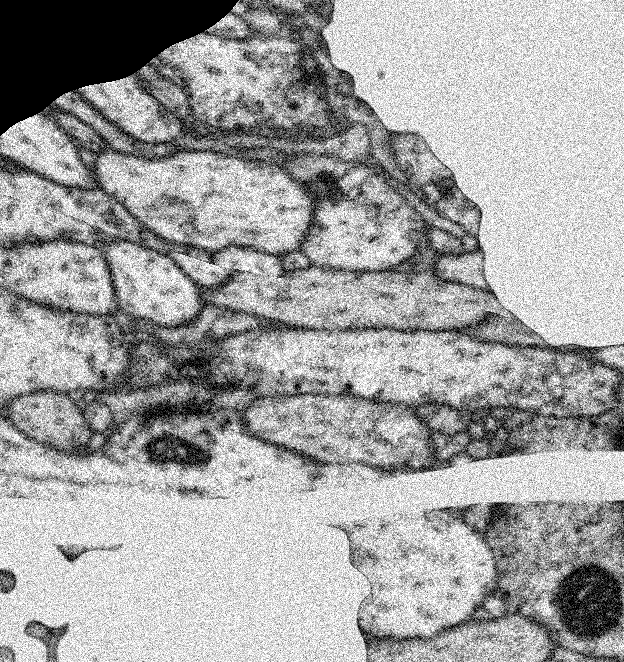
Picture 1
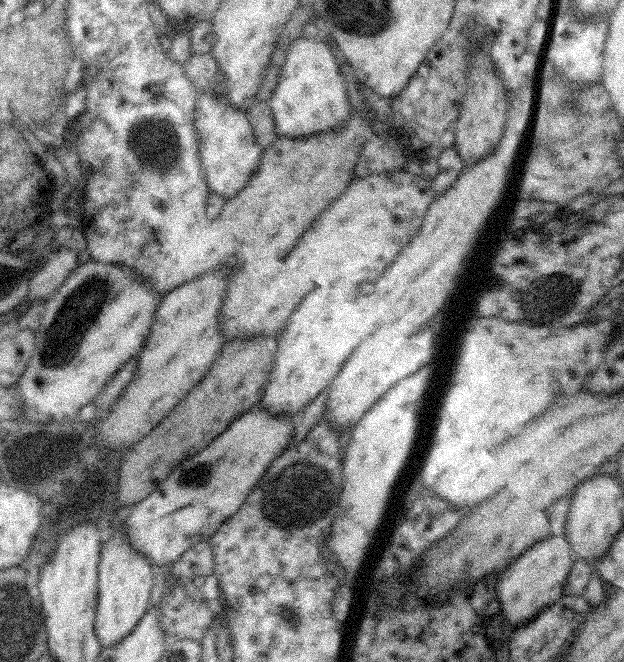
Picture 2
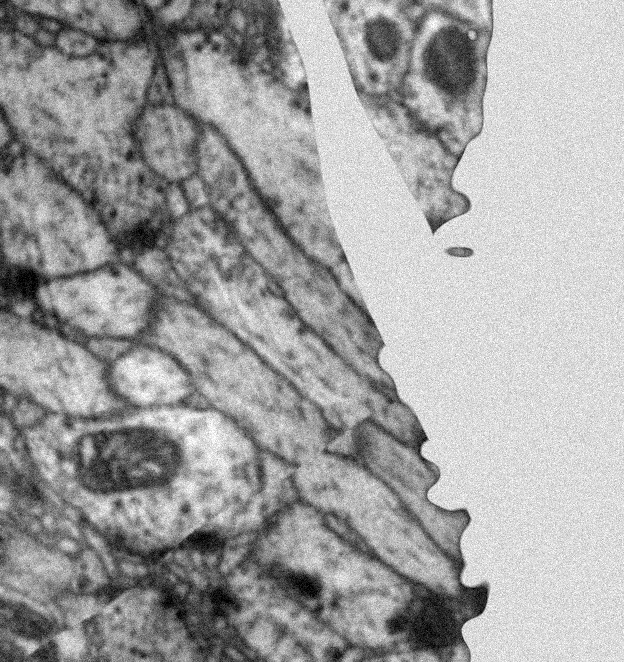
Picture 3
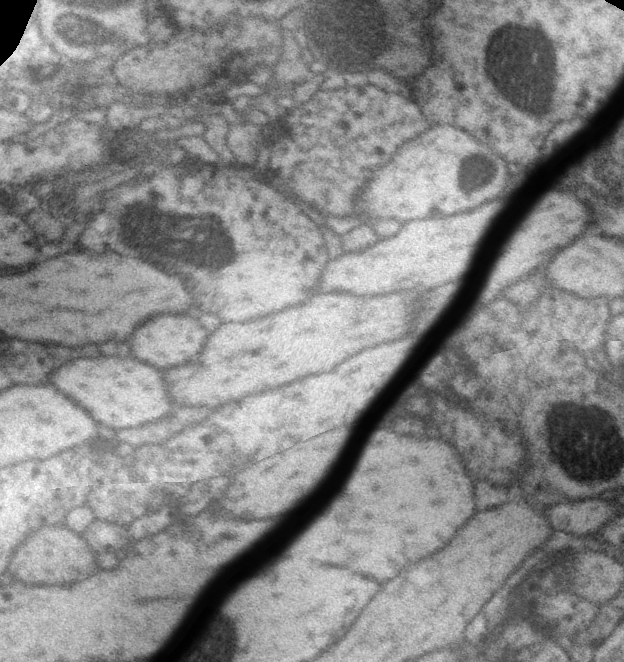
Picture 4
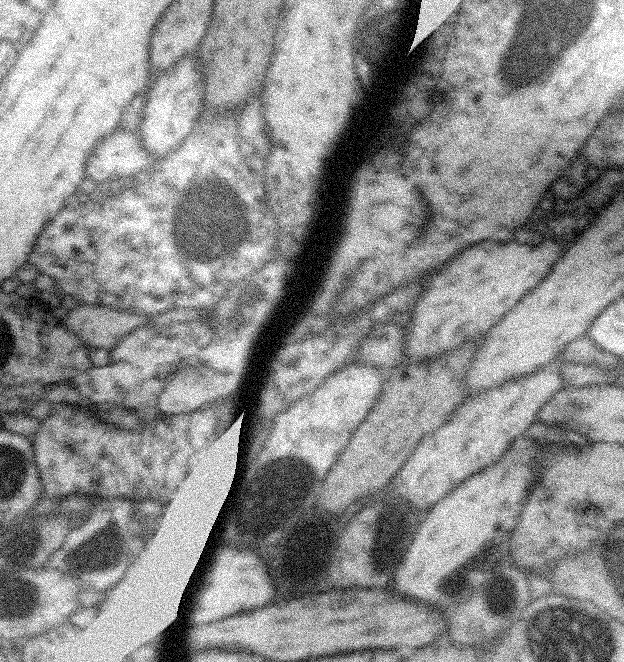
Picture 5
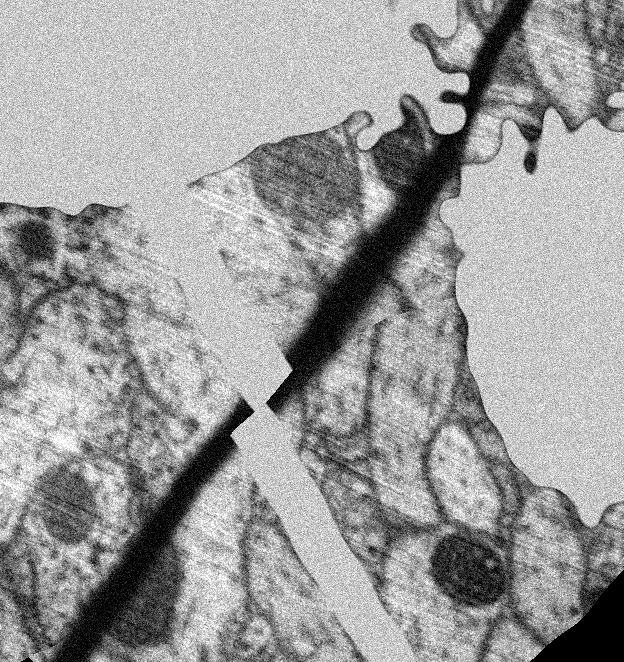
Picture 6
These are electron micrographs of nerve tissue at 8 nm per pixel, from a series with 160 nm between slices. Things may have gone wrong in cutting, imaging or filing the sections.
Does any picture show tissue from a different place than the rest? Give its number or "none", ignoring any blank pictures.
none

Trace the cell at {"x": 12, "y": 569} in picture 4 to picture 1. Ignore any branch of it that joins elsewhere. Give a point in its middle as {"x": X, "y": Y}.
{"x": 54, "y": 419}

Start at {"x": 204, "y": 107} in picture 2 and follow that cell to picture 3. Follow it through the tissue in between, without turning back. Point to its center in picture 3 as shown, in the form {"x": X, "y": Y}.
{"x": 150, "y": 378}

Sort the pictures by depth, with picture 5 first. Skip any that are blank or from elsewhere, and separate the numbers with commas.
5, 6, 2, 3, 4, 1

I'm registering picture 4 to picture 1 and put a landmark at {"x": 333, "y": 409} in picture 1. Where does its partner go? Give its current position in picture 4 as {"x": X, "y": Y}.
{"x": 331, "y": 448}

